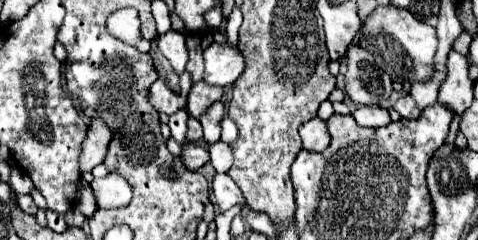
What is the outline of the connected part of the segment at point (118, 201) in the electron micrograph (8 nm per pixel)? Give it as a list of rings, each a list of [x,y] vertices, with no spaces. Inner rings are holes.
[[[110,172],[106,178],[94,178],[92,190],[98,208],[120,208],[132,200],[132,188],[128,186],[128,180],[114,172]]]

